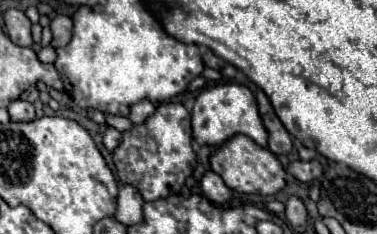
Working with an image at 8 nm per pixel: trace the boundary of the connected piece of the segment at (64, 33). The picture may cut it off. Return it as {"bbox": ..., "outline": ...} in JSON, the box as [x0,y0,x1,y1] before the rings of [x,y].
{"bbox":[50,16,72,48],"outline":[[[56,16],[50,22],[50,28],[52,28],[52,46],[54,48],[66,46],[70,42],[70,36],[72,36],[72,20],[70,20],[70,16]]]}

